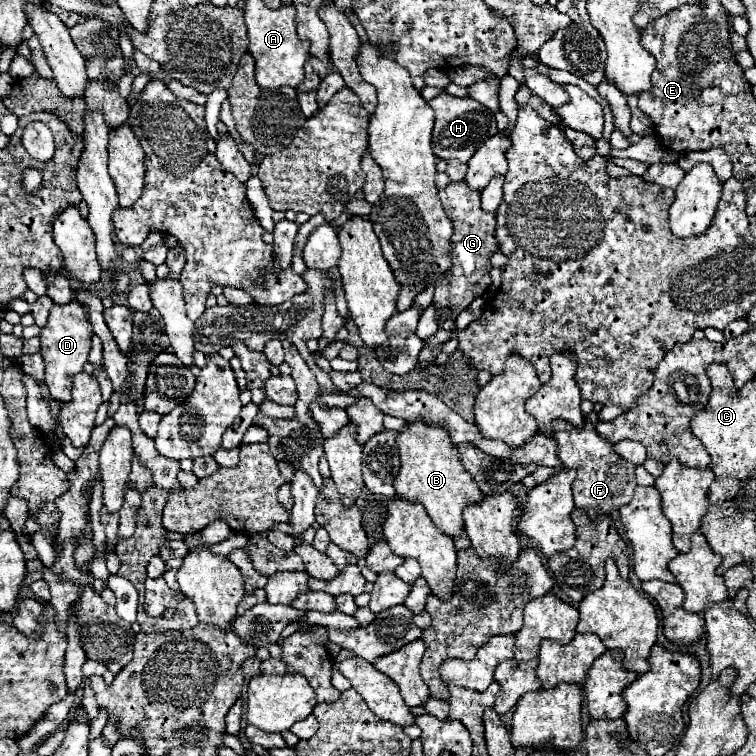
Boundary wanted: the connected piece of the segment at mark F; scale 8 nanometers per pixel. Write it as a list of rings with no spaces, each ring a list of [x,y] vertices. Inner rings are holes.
[[[554,420],[552,430],[558,444],[558,458],[562,460],[564,468],[576,470],[576,480],[572,482],[576,508],[586,510],[588,516],[596,516],[596,512],[614,514],[620,506],[632,500],[636,488],[634,464],[626,462],[620,454],[616,454],[614,444],[600,438],[594,424],[586,422],[582,428],[576,428],[564,420]]]

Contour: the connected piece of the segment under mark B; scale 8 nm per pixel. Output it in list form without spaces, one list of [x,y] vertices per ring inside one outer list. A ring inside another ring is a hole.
[[[408,422],[408,428],[398,432],[396,444],[400,454],[400,472],[394,480],[396,494],[400,498],[420,502],[442,532],[456,536],[464,528],[462,508],[484,498],[472,476],[460,462],[458,446],[450,440],[448,432],[442,426],[428,422]]]

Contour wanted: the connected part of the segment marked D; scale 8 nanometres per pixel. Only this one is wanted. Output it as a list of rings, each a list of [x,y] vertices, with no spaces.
[[[74,298],[68,304],[52,306],[46,326],[42,328],[40,342],[42,342],[42,358],[46,362],[46,386],[50,390],[50,396],[60,402],[68,402],[72,394],[72,378],[82,370],[82,366],[88,362],[90,354],[90,338],[92,338],[92,326],[88,322],[86,308]]]

